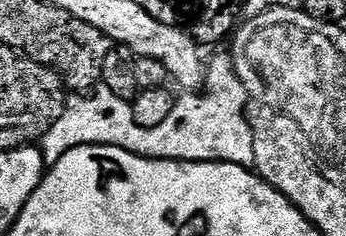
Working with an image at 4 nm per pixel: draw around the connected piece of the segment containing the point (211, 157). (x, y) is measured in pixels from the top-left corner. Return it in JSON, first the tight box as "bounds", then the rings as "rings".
{"bounds":[42,54,254,168],"rings":[[[220,54],[207,63],[204,71],[204,85],[199,92],[188,92],[177,97],[174,112],[158,128],[142,128],[134,120],[131,102],[114,96],[114,92],[100,88],[87,96],[76,96],[67,103],[58,120],[42,139],[44,165],[50,168],[76,146],[113,146],[126,152],[134,152],[143,158],[161,158],[171,162],[229,162],[235,166],[254,167],[254,136],[248,123],[248,93],[236,71],[231,57]]]}

